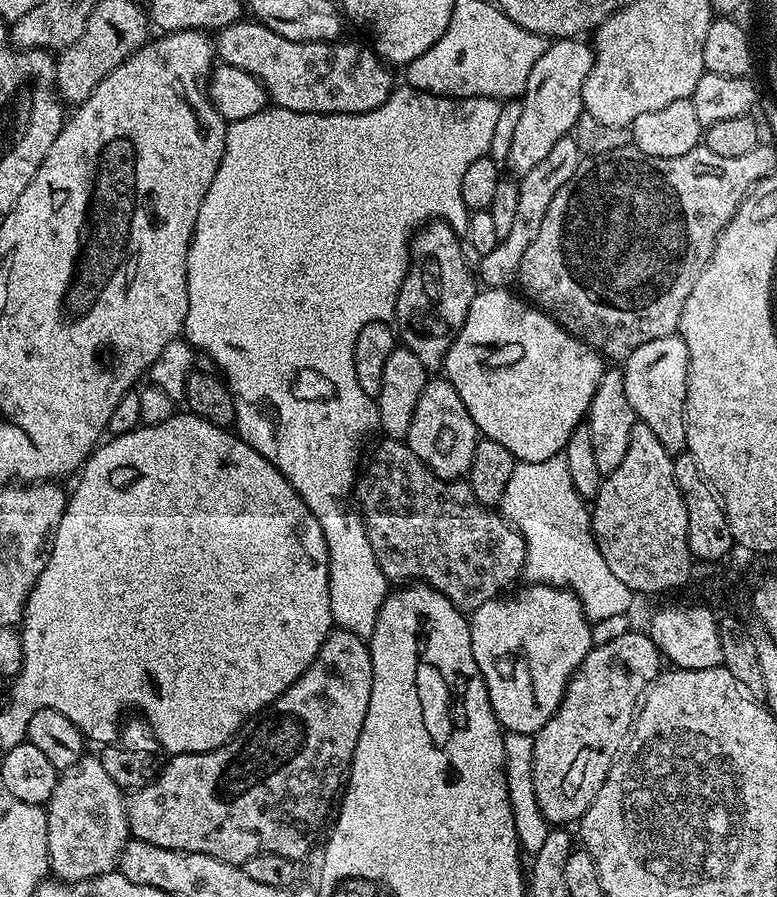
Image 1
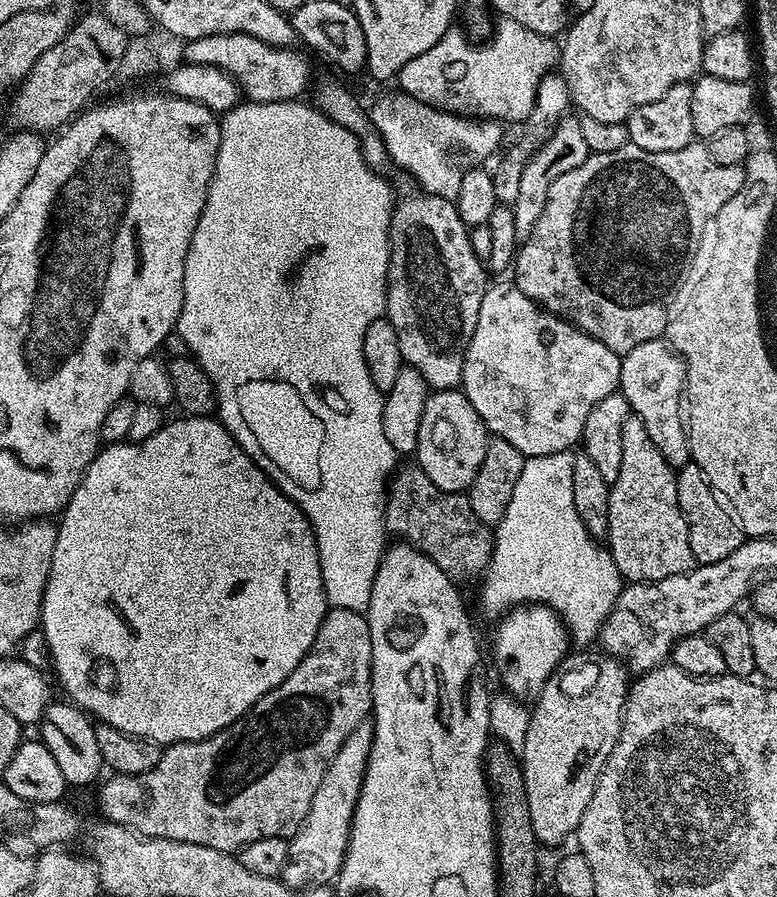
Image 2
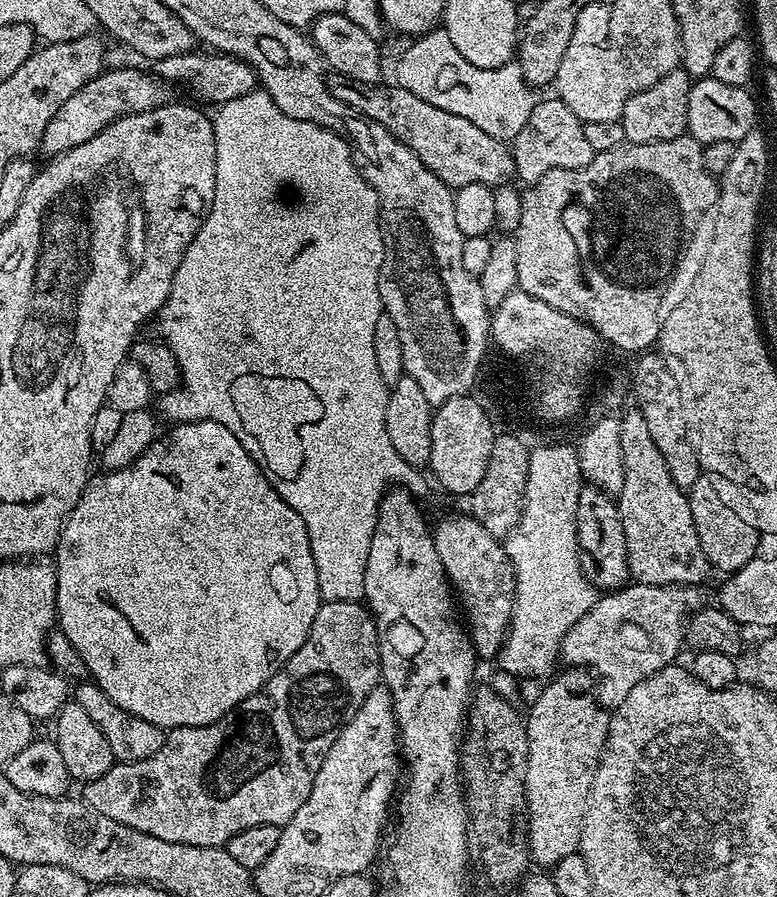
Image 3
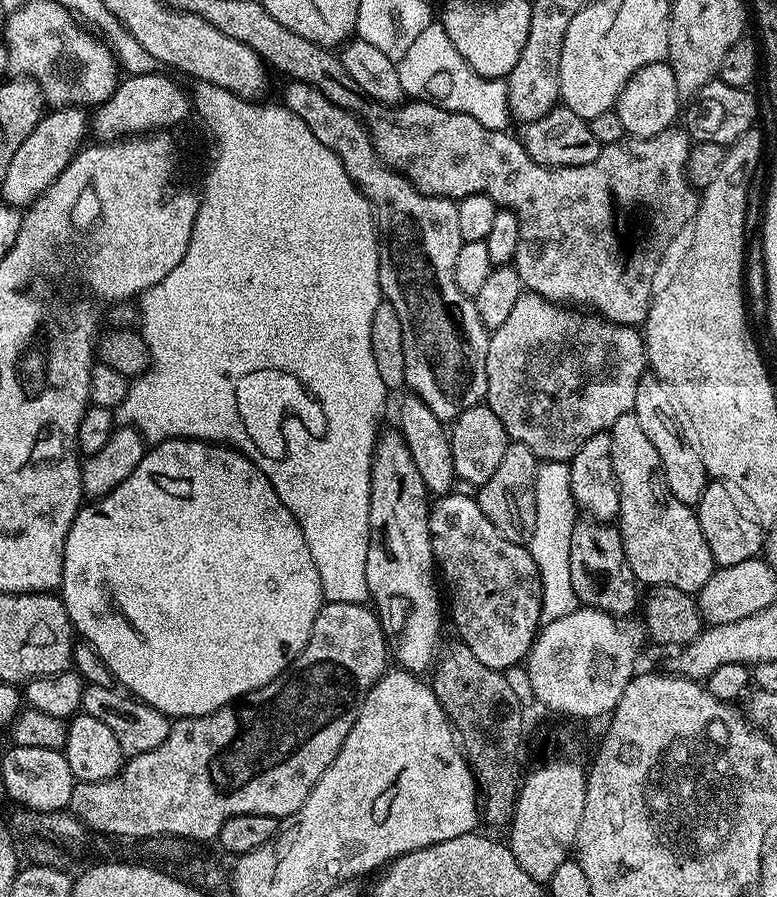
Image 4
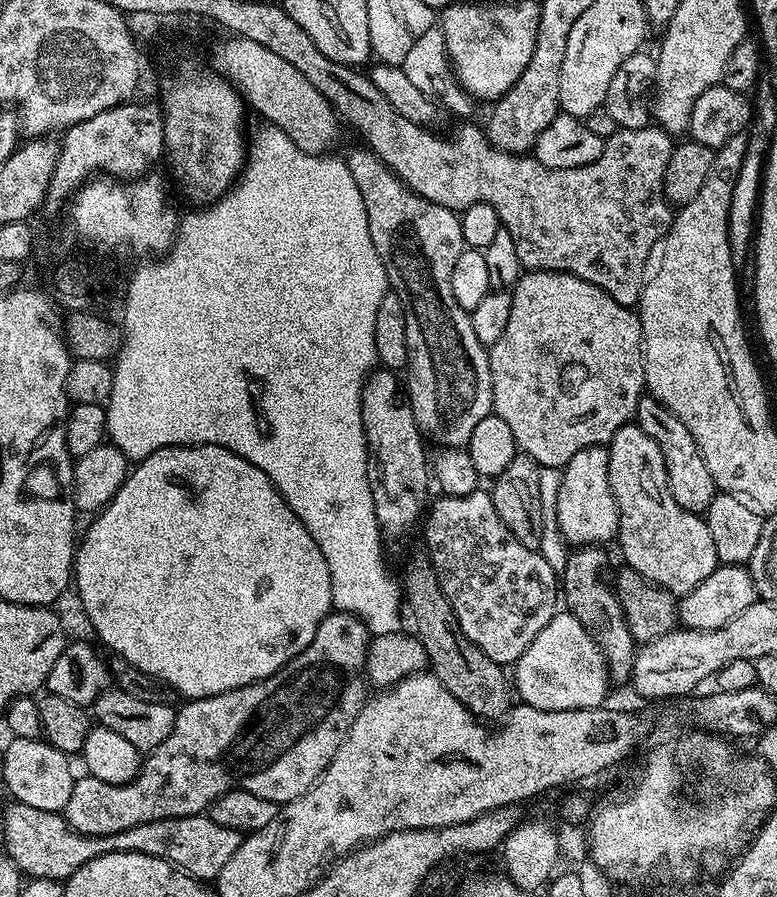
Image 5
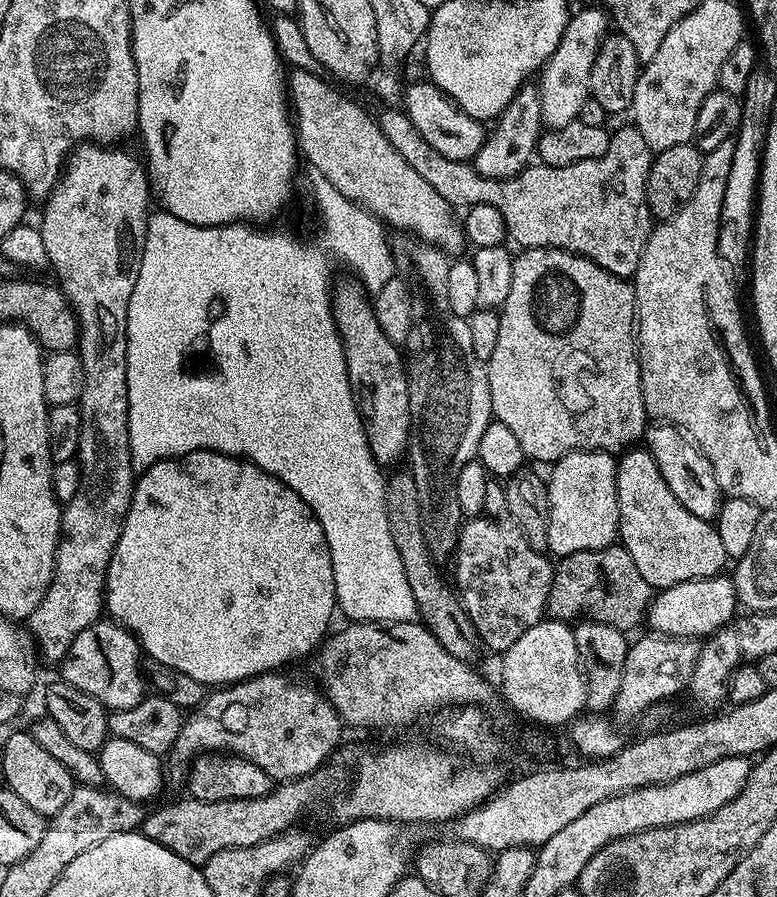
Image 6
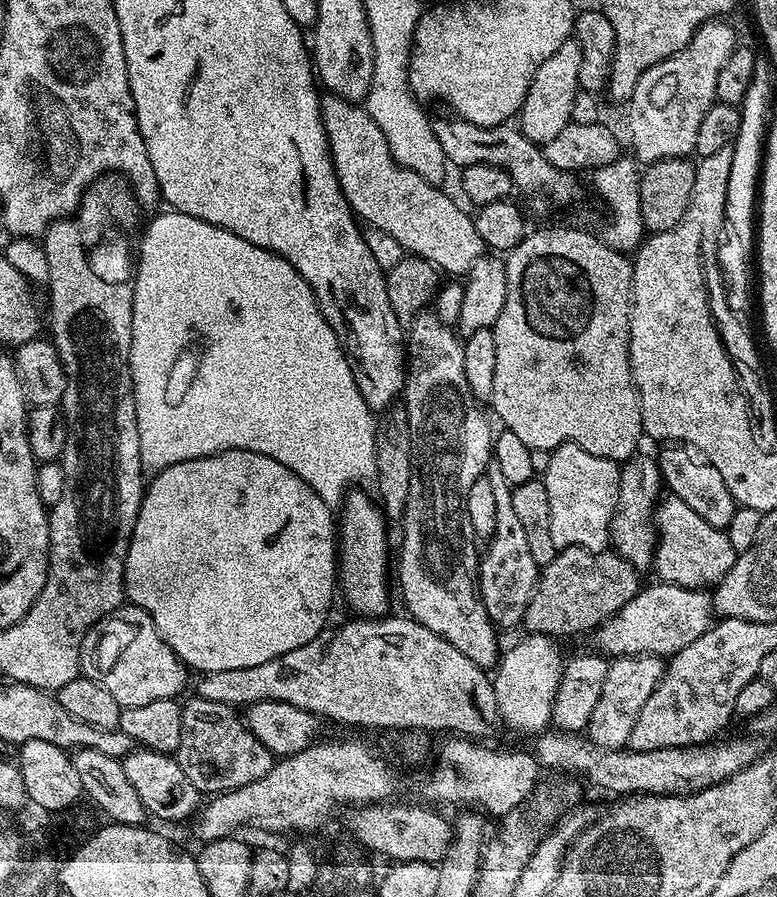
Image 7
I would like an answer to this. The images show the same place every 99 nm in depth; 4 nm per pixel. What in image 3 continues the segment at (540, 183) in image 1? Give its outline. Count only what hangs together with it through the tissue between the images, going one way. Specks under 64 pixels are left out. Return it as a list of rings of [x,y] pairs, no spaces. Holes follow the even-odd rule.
[[[559,98],[541,99],[530,110],[526,126],[518,130],[516,139],[511,141],[512,161],[516,167],[515,175],[525,180],[525,185],[537,184],[550,170],[574,170],[589,164],[593,157],[590,141],[586,138],[584,121],[579,120]]]

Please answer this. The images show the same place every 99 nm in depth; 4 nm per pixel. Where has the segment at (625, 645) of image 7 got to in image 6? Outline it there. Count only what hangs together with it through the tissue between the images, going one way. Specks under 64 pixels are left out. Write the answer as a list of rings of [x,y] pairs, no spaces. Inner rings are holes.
[[[721,574],[682,582],[657,591],[646,620],[647,623],[652,623],[651,631],[662,636],[707,638],[724,625],[733,623],[737,615],[736,608],[738,609],[736,587],[727,575]]]

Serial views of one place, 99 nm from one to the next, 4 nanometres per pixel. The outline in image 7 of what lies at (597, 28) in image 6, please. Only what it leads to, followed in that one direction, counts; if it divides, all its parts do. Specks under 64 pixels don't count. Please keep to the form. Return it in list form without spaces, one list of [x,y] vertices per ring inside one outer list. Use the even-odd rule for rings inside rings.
[[[569,38],[538,66],[538,74],[530,82],[530,90],[526,90],[526,98],[518,113],[518,127],[526,139],[544,145],[550,138],[562,131],[562,126],[572,123],[574,98],[581,91],[578,82],[578,66],[582,66],[582,46],[574,38]]]

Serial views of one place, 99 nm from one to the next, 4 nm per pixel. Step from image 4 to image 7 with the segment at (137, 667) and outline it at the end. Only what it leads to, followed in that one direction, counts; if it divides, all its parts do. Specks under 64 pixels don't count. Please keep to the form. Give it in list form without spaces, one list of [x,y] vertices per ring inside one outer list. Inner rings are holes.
[[[231,448],[225,452],[215,452],[212,456],[183,460],[155,473],[147,481],[124,563],[124,594],[127,603],[136,604],[148,611],[166,646],[170,646],[170,650],[174,650],[176,657],[193,673],[205,674],[259,666],[306,646],[329,623],[327,620],[328,611],[332,608],[332,595],[337,595],[337,592],[338,528],[334,523],[333,509],[322,502],[322,498],[318,498],[318,494],[314,494],[314,490],[310,490],[308,483],[298,478],[298,474],[282,466],[282,462],[274,462],[274,458],[266,454]]]

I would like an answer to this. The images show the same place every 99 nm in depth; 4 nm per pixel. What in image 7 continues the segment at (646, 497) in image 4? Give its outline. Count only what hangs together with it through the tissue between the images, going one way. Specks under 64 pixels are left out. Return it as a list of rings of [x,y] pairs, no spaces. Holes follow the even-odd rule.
[[[669,495],[657,503],[654,527],[658,533],[654,572],[665,584],[708,590],[719,584],[734,566],[738,554],[734,546],[730,546],[727,531],[710,526],[710,522],[702,522],[702,518],[676,496]]]

